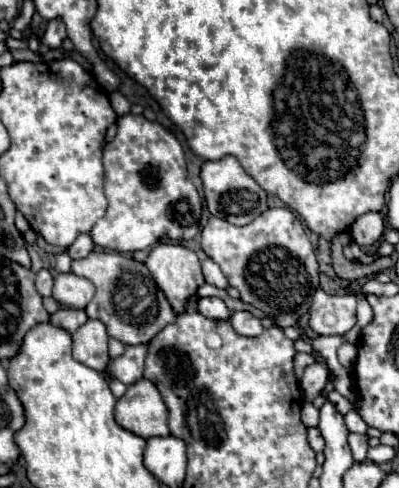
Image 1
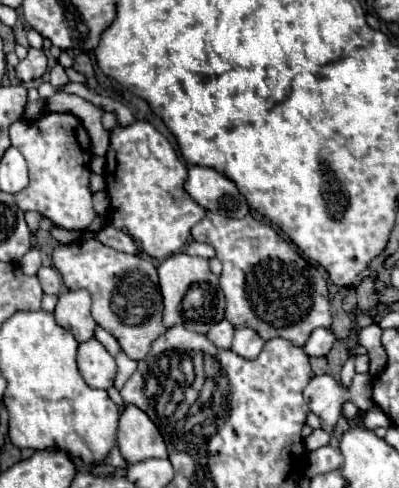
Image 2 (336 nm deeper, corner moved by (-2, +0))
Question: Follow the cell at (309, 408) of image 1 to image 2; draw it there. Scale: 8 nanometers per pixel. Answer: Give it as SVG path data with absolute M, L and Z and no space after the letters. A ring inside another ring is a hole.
M317 428L317 430L311 432L309 438L305 438L305 450L307 450L307 452L313 452L313 450L317 450L317 448L321 448L321 446L327 446L329 440L331 440L331 436L329 436L325 430Z

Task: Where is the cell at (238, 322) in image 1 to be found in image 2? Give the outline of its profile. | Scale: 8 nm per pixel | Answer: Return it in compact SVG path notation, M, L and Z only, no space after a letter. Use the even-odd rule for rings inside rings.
M237 328L235 336L233 336L233 346L231 350L235 354L239 354L245 360L255 360L261 350L263 350L263 338L259 338L259 334L255 334L255 330L251 328Z

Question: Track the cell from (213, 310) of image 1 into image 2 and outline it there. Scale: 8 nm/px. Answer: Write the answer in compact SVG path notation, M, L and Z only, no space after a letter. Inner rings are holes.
M223 320L223 322L215 324L215 326L209 330L207 338L209 338L217 348L231 348L231 340L233 340L233 326L231 326L227 320Z

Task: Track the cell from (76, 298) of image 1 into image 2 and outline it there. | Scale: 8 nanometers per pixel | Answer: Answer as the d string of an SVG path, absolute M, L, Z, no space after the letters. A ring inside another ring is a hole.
M87 290L65 292L63 296L59 296L55 320L61 328L71 332L77 342L91 340L97 324L91 316L91 296L87 294Z

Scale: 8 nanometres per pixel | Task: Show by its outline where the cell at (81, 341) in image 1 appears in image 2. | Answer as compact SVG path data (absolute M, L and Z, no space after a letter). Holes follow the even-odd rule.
M95 338L79 344L77 366L87 386L101 388L101 390L107 390L113 386L115 358Z

